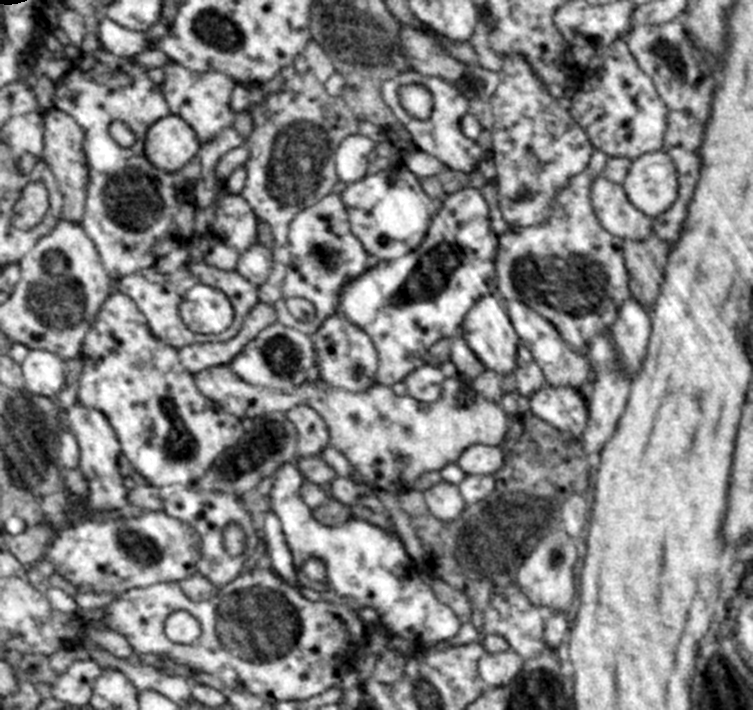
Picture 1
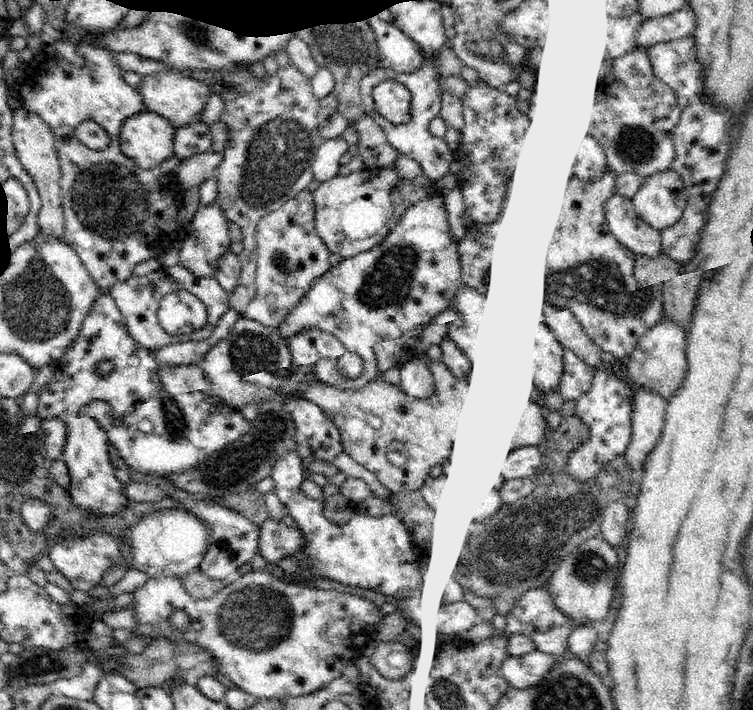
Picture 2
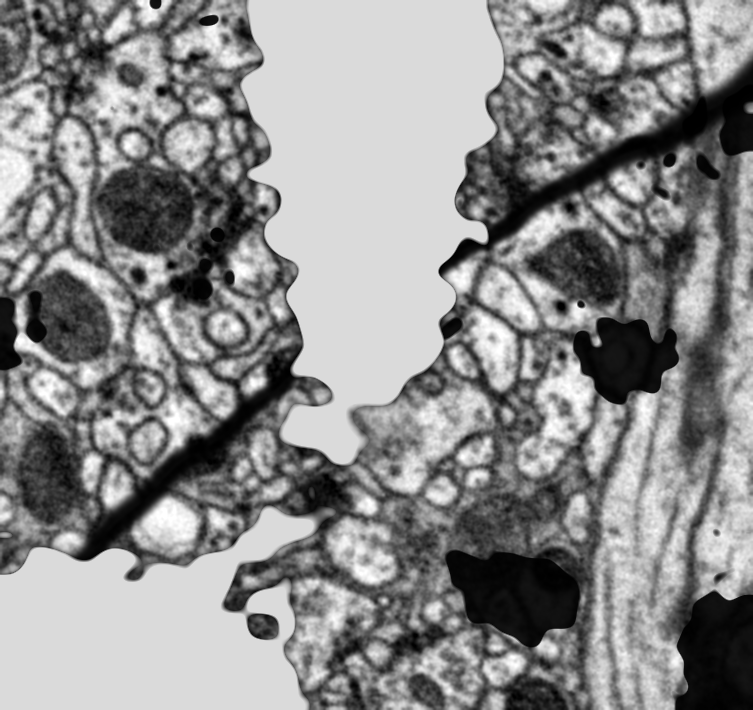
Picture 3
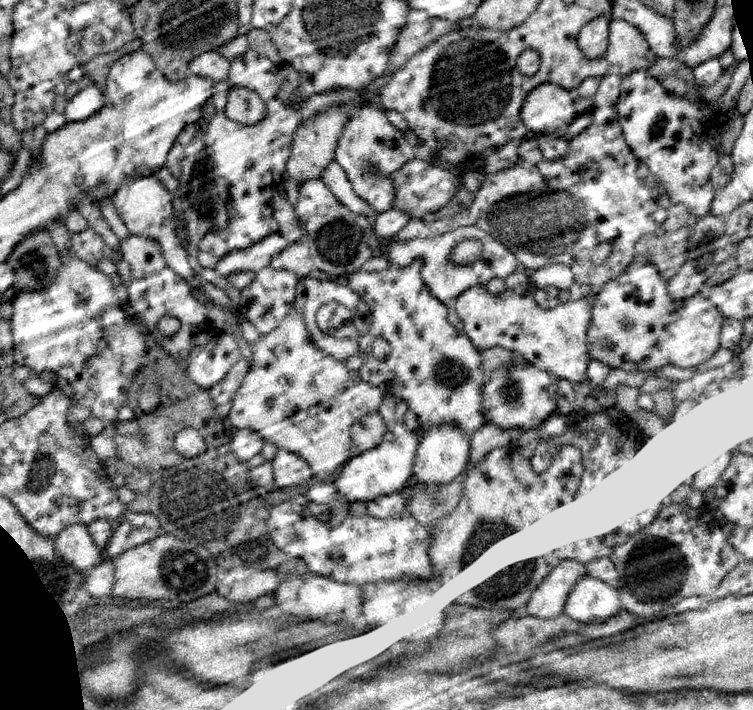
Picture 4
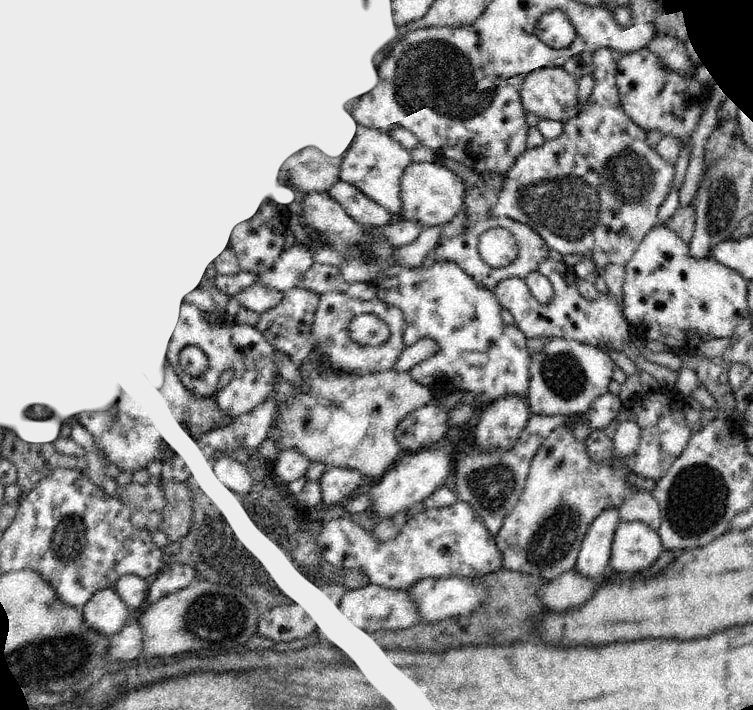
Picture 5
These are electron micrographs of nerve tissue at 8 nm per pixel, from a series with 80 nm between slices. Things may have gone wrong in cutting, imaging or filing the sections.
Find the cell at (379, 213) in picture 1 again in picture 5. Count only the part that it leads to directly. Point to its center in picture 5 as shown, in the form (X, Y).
(603, 321)

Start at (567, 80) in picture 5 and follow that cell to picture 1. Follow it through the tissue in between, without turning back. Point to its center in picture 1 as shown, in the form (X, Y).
(171, 143)

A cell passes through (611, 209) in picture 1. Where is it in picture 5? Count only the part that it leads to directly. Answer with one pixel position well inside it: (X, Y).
(594, 557)

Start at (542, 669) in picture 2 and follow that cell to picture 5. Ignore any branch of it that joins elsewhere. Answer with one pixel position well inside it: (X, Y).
(105, 613)

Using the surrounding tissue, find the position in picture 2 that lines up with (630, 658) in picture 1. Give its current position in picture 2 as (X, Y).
(670, 660)

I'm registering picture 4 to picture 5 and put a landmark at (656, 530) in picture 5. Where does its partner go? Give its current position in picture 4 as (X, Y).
(610, 593)

